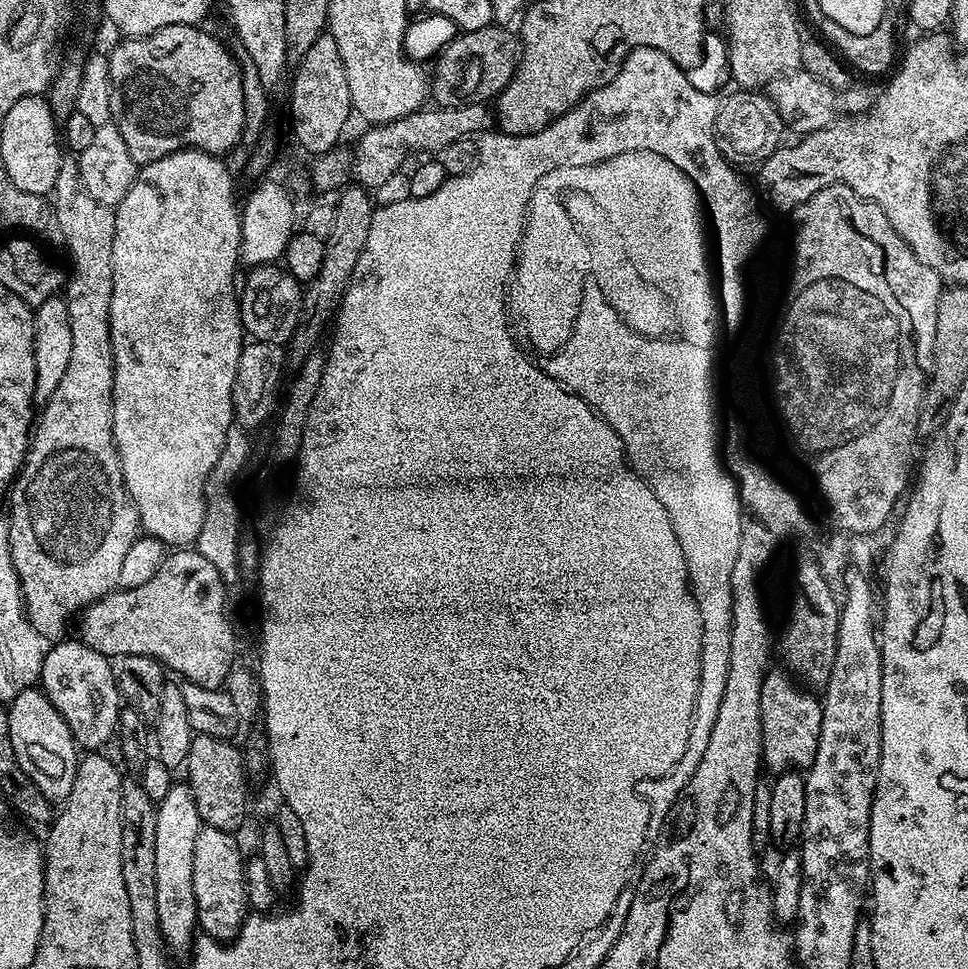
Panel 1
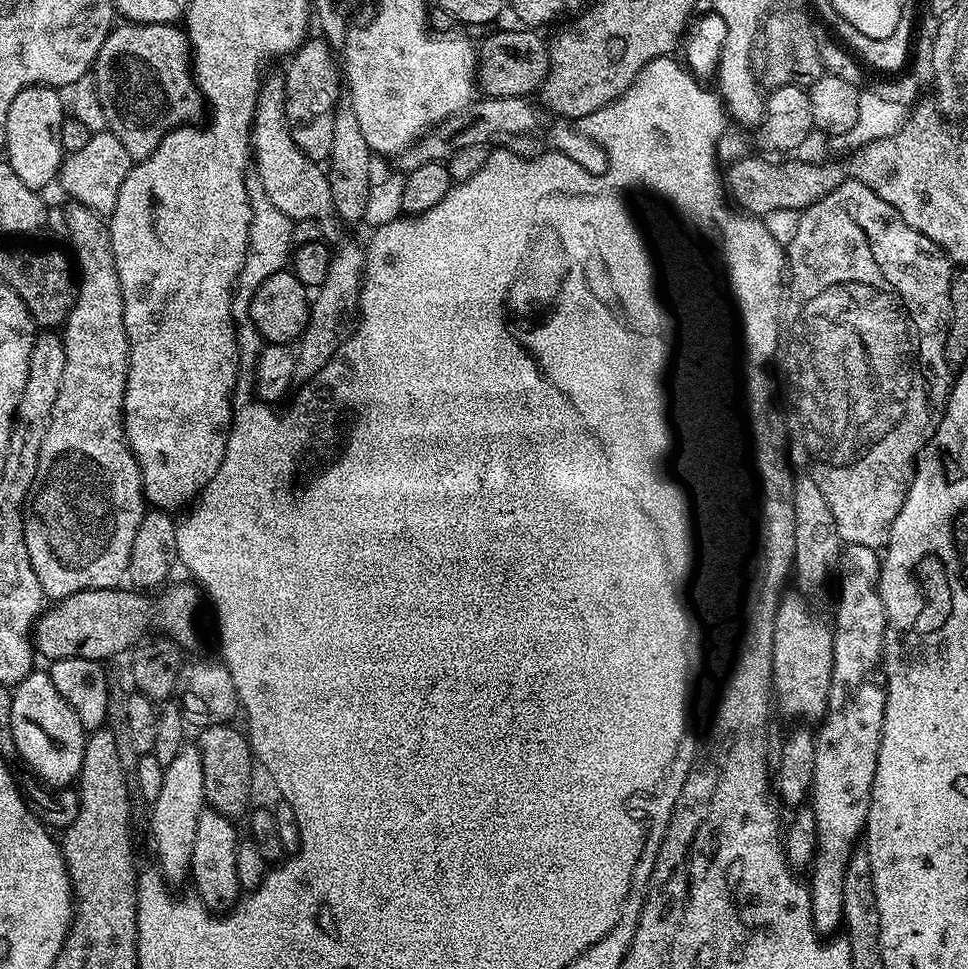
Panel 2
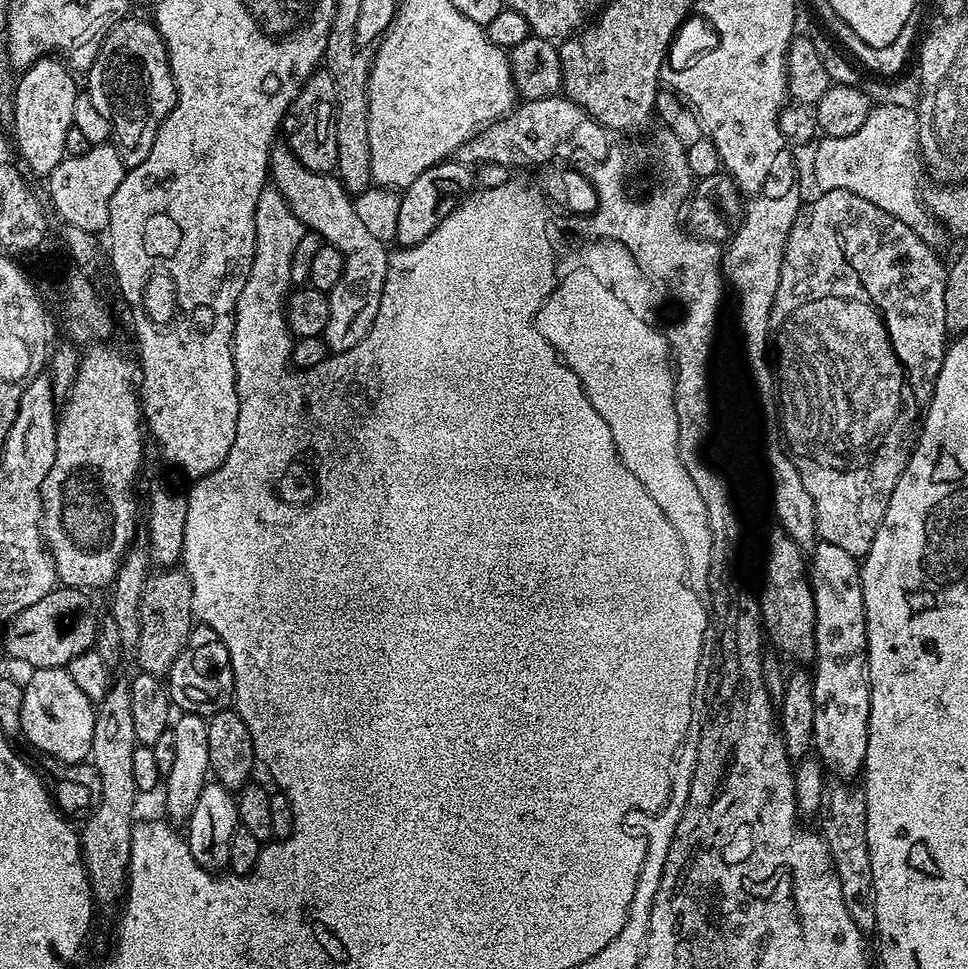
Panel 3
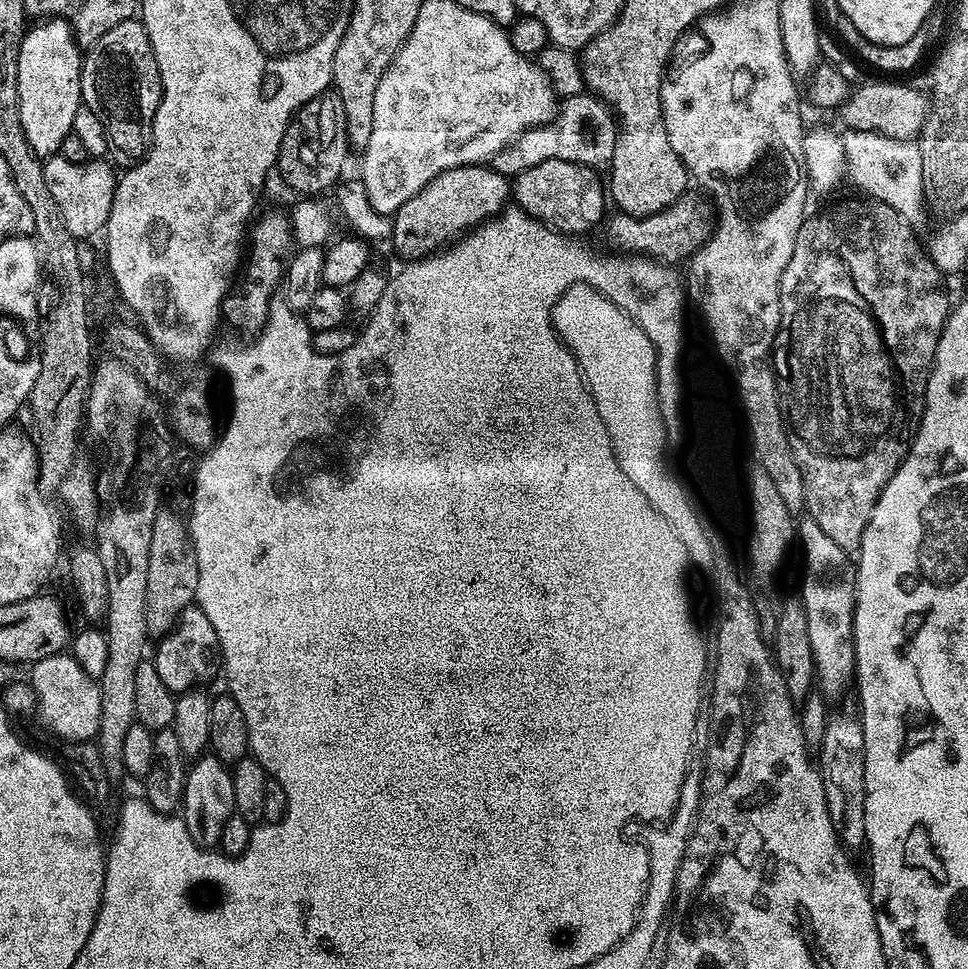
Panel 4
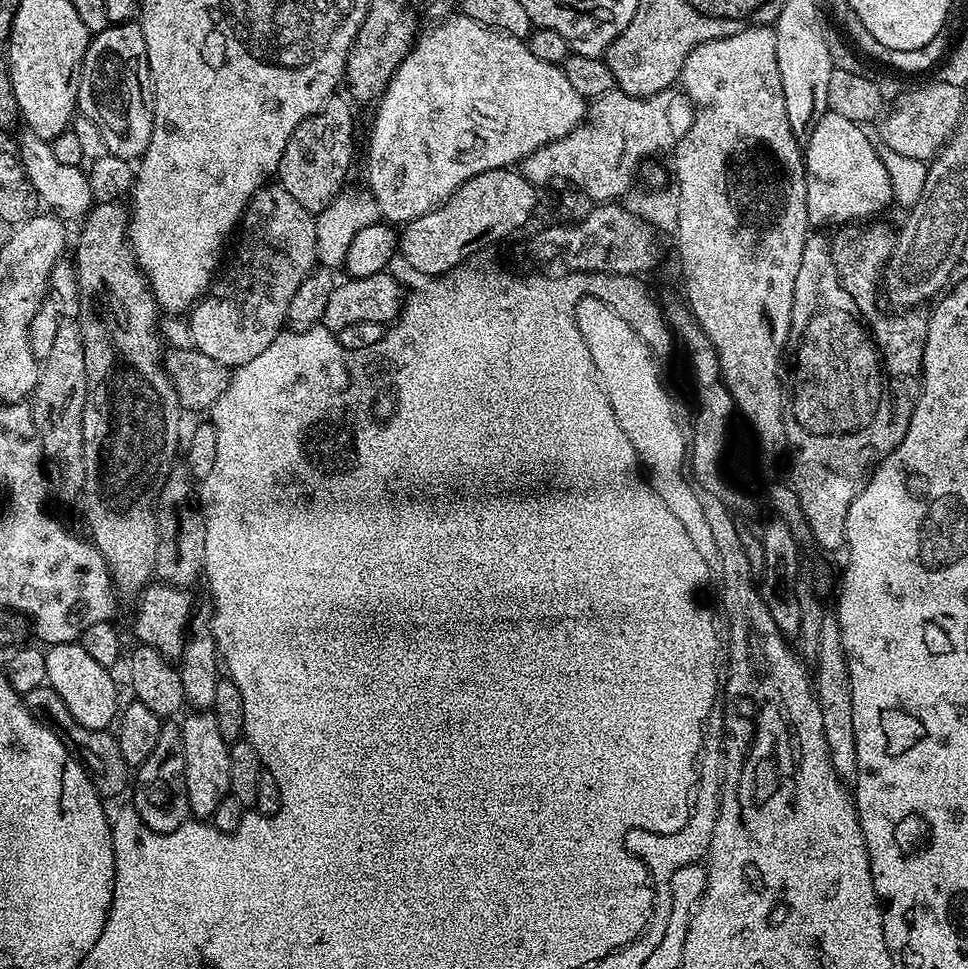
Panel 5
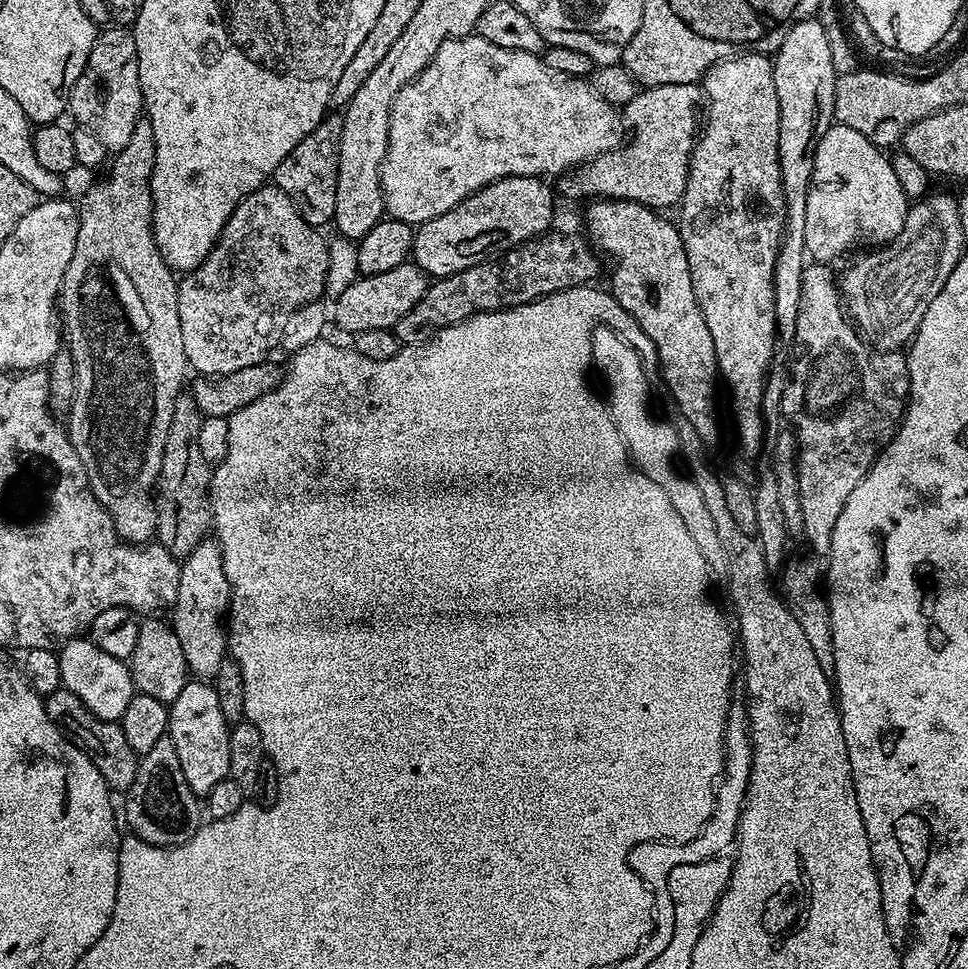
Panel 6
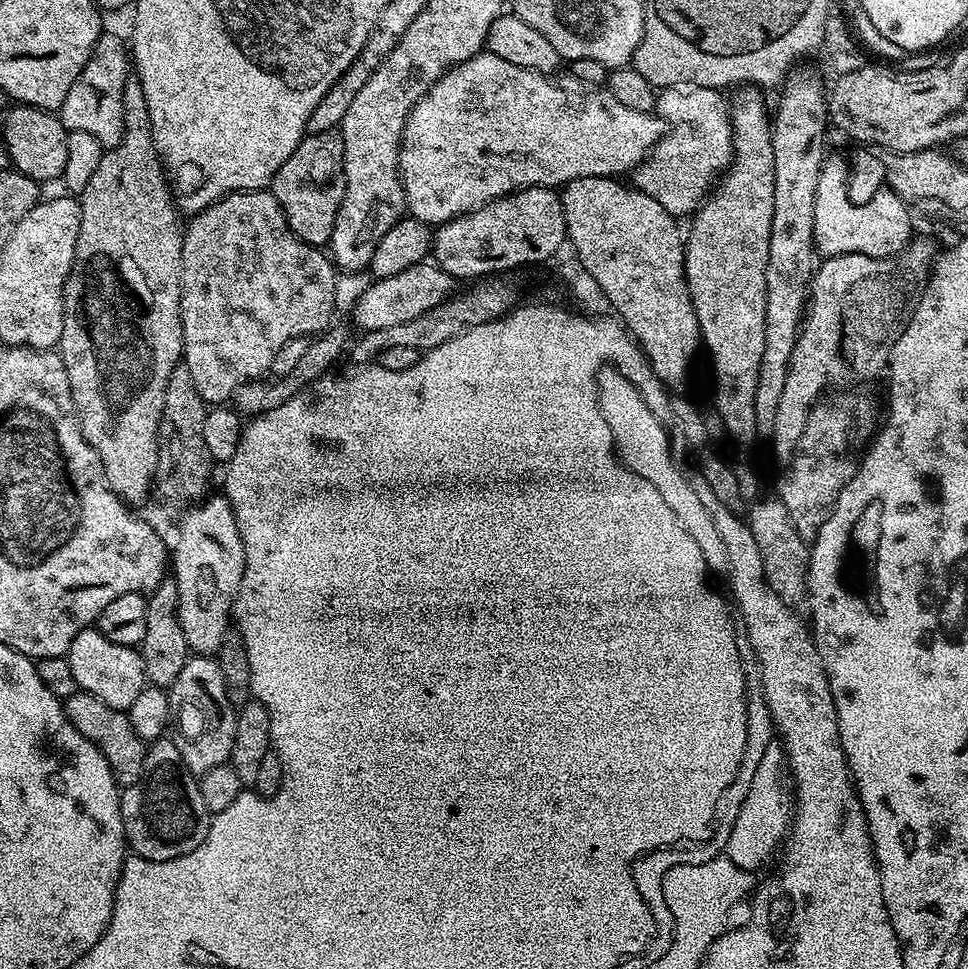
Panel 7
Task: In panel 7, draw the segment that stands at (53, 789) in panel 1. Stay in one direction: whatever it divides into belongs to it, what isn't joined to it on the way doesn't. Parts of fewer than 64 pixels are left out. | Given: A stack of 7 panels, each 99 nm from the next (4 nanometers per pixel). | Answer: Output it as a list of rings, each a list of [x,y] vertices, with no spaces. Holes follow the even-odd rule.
[[[95,626],[84,628],[76,635],[74,642],[70,642],[67,657],[77,689],[94,694],[94,698],[106,702],[106,706],[111,708],[127,710],[130,702],[134,702],[146,686],[144,663],[139,651],[127,648],[125,644],[110,642],[110,638],[102,638]]]

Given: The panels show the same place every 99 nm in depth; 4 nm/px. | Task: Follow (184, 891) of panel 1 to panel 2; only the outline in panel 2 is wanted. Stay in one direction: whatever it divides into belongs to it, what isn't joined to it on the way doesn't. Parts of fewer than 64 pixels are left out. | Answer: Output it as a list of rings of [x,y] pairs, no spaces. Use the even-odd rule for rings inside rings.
[[[185,742],[178,750],[174,762],[164,765],[162,794],[158,794],[158,798],[151,801],[150,808],[152,808],[152,844],[156,847],[156,860],[160,863],[158,871],[169,885],[176,886],[189,879],[198,818],[206,811],[202,754],[195,743]]]

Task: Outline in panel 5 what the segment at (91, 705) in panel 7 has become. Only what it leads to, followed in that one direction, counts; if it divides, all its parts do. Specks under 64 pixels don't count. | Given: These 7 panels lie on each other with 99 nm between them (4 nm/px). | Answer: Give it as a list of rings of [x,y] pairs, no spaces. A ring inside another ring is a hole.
[[[46,682],[42,686],[34,686],[34,690],[23,693],[22,699],[32,717],[38,722],[42,722],[42,726],[50,729],[60,739],[62,746],[66,746],[68,753],[75,760],[79,760],[101,797],[120,796],[123,792],[125,795],[130,784],[130,769],[126,758],[122,758],[122,750],[118,750],[118,742],[111,731],[90,730],[86,726],[82,726],[82,722],[78,722],[74,718],[74,714],[70,714],[70,710],[66,710],[66,702],[62,702],[60,695]]]

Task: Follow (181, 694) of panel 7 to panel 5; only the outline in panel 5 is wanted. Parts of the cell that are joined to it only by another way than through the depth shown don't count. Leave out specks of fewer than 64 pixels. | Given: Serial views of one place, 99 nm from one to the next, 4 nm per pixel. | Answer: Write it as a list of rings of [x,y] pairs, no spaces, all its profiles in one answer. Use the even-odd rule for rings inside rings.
[[[192,710],[189,713],[185,720],[179,721],[182,754],[186,758],[188,811],[196,818],[211,818],[214,810],[218,810],[218,802],[230,792],[230,744],[222,738],[211,711]]]

